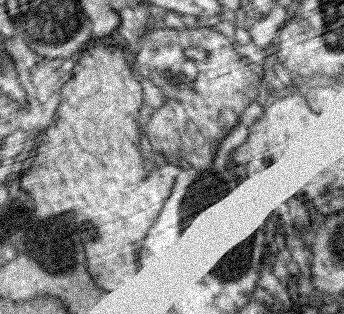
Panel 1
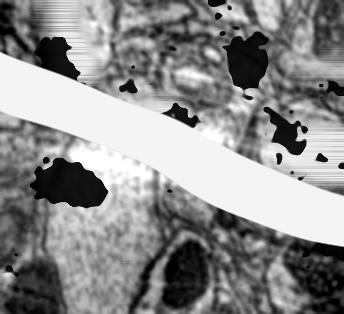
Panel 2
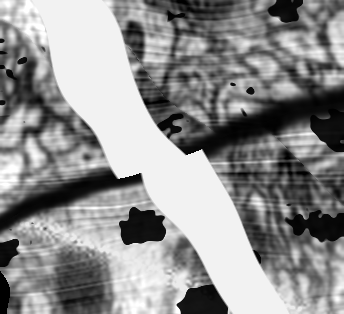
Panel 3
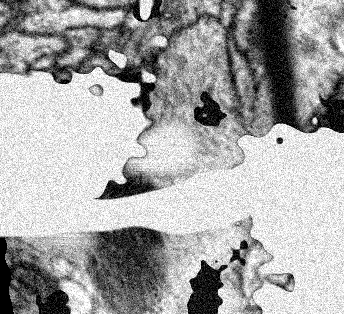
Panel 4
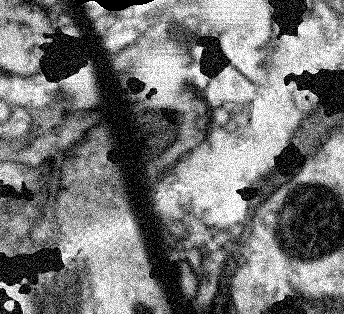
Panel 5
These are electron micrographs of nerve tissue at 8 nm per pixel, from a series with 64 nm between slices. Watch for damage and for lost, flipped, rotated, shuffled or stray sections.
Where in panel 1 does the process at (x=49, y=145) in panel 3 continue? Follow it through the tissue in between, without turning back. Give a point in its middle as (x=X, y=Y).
(x=2, y=23)

